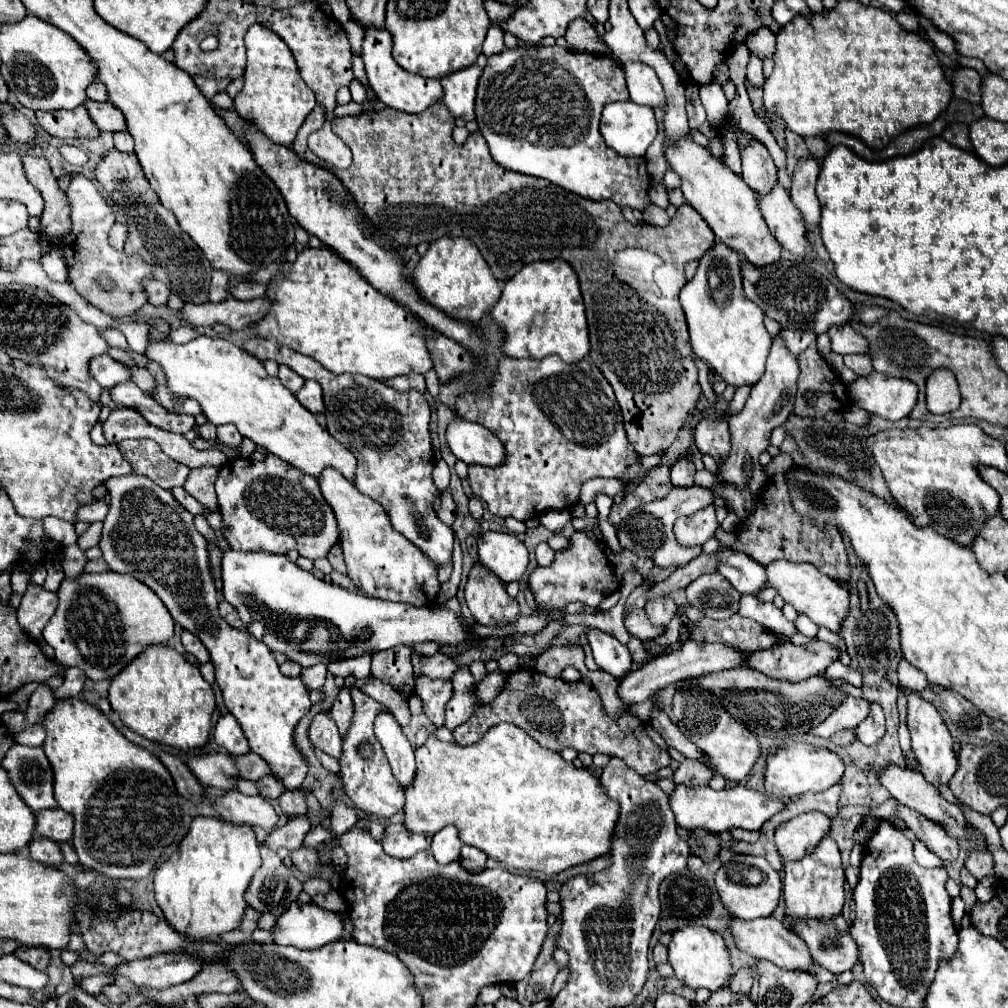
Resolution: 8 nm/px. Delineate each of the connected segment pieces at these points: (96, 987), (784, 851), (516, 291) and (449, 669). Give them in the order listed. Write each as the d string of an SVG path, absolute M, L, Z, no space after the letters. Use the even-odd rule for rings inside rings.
M89 976L89 978L81 978L79 980L79 988L81 990L85 990L85 992L89 992L89 994L101 994L101 988L105 986L105 984L113 984L113 980L107 980L105 976Z
M805 812L783 822L775 830L775 846L779 856L785 862L803 858L807 852L813 852L823 836L827 836L829 826L831 818L827 818L823 812Z
M563 260L533 262L515 274L503 288L499 302L491 310L493 322L505 332L501 350L509 358L559 356L563 362L577 362L589 354L589 334L585 306L579 292L577 274Z
M435 654L435 656L413 656L413 672L415 672L415 680L419 680L421 676L425 678L451 678L453 672L457 670L457 664L445 656L445 654Z

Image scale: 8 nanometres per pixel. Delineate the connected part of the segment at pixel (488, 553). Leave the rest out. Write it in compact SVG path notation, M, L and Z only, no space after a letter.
M485 532L479 536L479 560L507 584L523 576L529 552L511 532Z

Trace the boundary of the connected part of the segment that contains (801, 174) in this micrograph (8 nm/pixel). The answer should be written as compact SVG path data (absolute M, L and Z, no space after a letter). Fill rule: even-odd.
M805 158L797 164L793 174L793 186L791 186L791 200L801 212L807 230L813 230L819 226L821 220L821 208L815 194L815 182L819 174L819 162L815 158Z

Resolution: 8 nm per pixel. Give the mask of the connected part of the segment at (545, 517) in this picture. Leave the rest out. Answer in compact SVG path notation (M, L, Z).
M549 510L539 516L539 522L549 530L549 532L561 532L569 522L571 522L571 512L569 510Z

